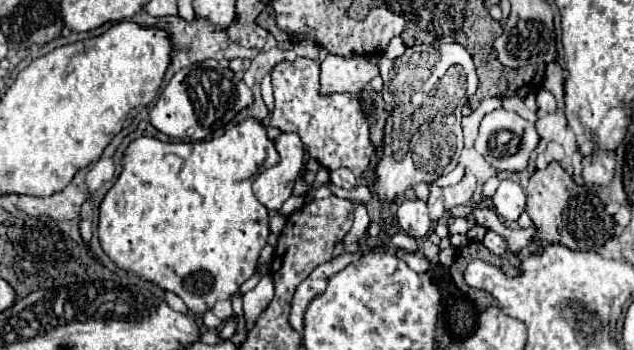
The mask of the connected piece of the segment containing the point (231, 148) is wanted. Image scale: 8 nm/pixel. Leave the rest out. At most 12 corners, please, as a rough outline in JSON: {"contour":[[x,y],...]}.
{"contour":[[263,123],[139,137],[99,205],[125,271],[205,313],[253,275]]}

